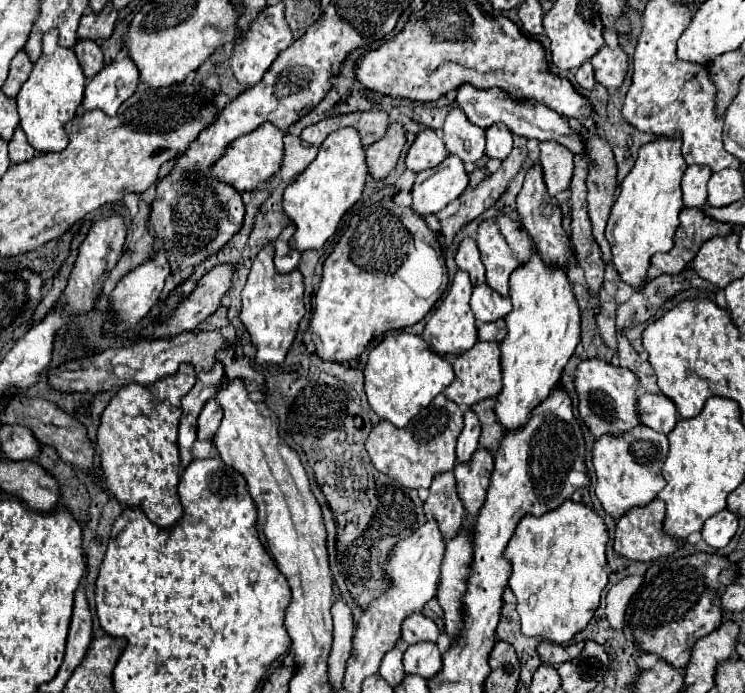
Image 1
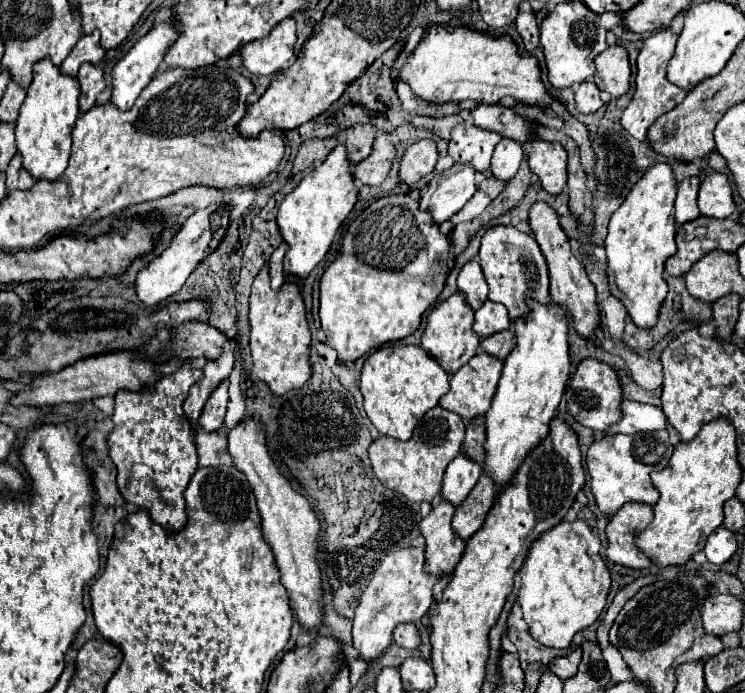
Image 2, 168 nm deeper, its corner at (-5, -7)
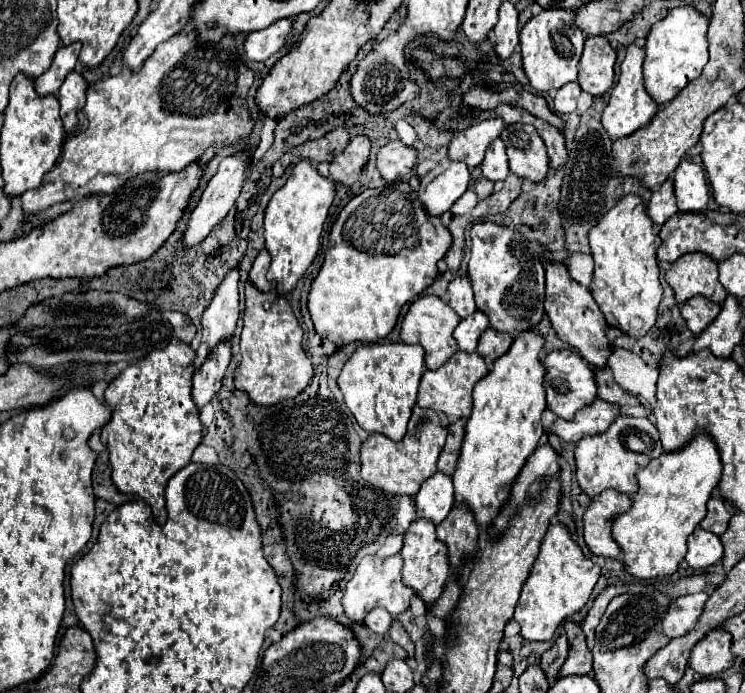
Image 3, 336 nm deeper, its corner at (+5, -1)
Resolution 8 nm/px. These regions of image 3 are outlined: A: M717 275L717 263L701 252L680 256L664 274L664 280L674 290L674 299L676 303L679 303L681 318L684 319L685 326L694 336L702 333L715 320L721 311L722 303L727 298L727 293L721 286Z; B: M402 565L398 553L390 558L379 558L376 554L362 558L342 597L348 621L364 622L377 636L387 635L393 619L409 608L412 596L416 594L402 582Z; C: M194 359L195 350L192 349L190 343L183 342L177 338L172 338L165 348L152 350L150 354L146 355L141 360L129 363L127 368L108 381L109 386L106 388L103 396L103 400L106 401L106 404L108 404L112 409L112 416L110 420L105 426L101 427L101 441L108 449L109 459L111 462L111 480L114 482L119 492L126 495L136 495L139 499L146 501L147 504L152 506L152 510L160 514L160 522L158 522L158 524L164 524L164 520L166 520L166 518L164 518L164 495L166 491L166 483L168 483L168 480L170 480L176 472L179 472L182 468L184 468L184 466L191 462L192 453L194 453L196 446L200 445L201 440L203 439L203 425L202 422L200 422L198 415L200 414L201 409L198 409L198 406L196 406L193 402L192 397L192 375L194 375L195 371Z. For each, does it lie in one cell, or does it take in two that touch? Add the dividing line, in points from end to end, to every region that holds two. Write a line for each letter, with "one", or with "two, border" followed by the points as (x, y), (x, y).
A: two, border (679, 303), (686, 301), (692, 296), (700, 295), (721, 304)
B: two, border (393, 618), (383, 607), (377, 606), (365, 615), (363, 621)
C: one

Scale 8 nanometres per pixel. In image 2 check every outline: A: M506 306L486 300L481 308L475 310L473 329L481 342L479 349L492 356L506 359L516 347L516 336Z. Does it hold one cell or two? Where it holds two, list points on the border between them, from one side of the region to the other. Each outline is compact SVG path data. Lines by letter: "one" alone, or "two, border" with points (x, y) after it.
A: two, border (511, 328), (508, 327), (496, 331), (481, 339)

